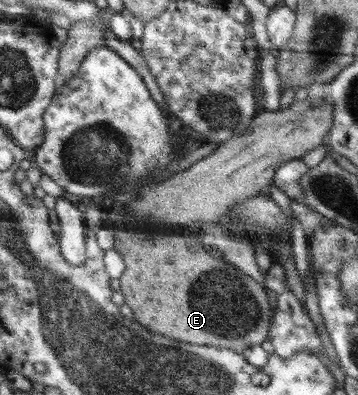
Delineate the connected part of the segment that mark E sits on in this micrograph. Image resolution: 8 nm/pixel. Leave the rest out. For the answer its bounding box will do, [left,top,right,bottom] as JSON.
[114,234,272,353]

